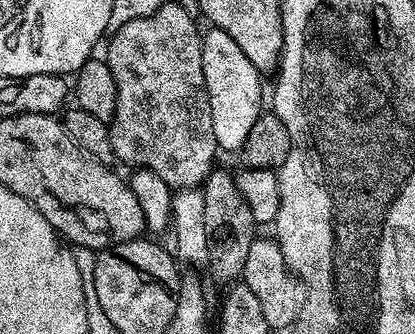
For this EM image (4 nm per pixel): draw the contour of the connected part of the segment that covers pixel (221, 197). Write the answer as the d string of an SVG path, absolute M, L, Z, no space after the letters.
M214 167L203 185L204 225L209 243L207 270L220 286L238 281L245 273L248 251L256 237L257 225L235 182L235 176Z

